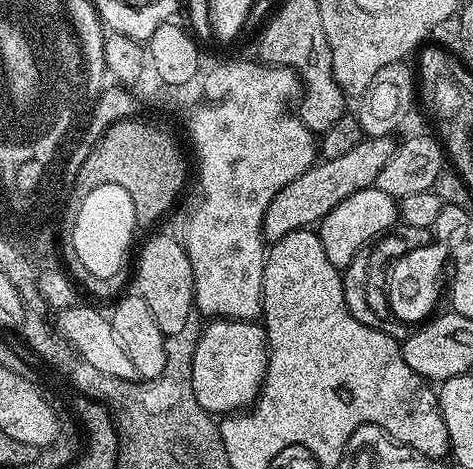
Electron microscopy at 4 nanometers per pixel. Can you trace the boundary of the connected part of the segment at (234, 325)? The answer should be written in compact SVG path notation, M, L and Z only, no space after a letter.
M216 318L206 323L208 326L199 334L199 339L195 342L195 350L190 351L191 363L193 364L193 396L197 396L197 404L205 408L212 416L226 416L236 412L242 412L254 403L259 397L259 390L263 387L263 377L267 371L267 332L258 321L252 320L243 322L239 318Z

